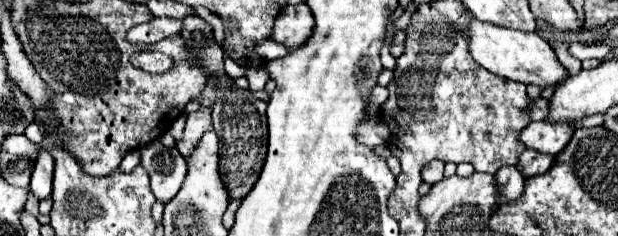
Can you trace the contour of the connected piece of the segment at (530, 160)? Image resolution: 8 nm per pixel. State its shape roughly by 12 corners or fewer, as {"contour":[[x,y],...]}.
{"contour":[[527,148],[517,166],[527,178],[545,174],[555,156]]}

